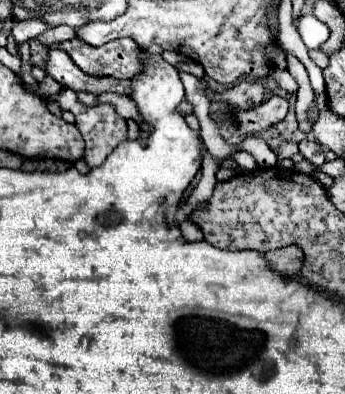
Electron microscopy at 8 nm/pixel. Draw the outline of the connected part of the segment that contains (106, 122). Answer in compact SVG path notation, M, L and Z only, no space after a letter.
M65 90L65 92L61 92L61 94L55 94L55 100L59 102L59 106L61 106L63 110L73 112L73 116L75 116L75 126L79 128L79 132L83 134L83 140L85 140L85 144L87 144L87 148L85 148L85 158L83 158L85 164L87 164L87 168L95 168L95 166L103 164L105 158L111 154L111 150L113 150L119 142L123 142L123 140L127 138L127 120L117 114L117 110L115 110L113 104L85 106L85 104L81 104L81 102L77 100L77 94L75 94L73 90Z

